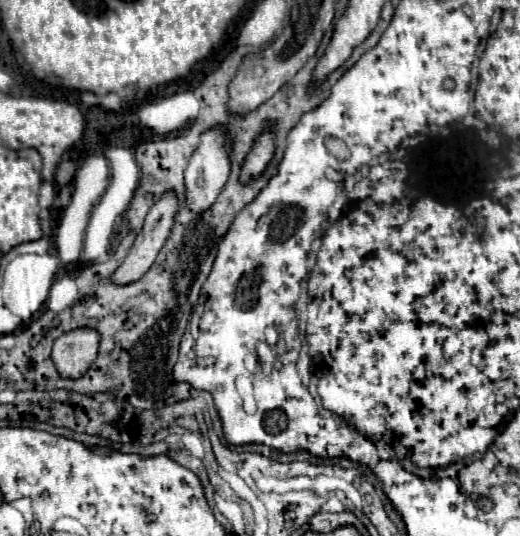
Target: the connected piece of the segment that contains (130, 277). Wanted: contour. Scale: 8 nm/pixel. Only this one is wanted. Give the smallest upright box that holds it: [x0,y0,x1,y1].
[112,192,178,284]

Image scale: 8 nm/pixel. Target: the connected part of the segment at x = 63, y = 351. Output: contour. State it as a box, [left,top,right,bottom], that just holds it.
[52,328,100,378]

